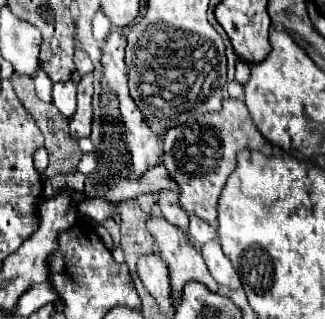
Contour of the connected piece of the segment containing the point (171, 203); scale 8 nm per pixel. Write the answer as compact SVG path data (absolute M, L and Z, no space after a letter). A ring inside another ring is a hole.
M159 190L157 196L159 196L157 200L159 200L161 216L163 216L169 224L173 224L173 226L177 226L181 232L185 232L185 236L189 238L189 242L193 242L191 236L189 236L189 216L185 214L185 210L181 210L179 194L177 194L177 192L171 192L171 190Z

